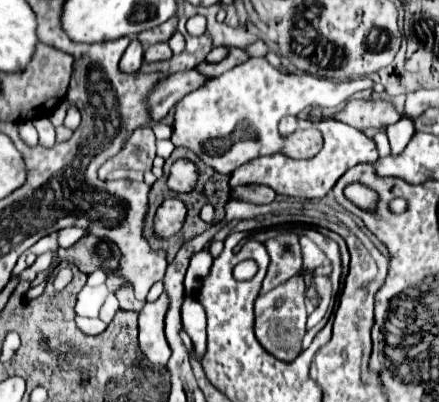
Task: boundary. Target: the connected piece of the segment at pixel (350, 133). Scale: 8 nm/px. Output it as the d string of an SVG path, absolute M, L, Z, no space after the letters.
M284 117L280 123L280 131L282 135L290 135L300 127L316 127L322 131L324 135L324 149L312 157L312 159L304 159L304 161L296 161L296 159L288 159L284 155L276 155L276 157L258 157L252 159L248 163L244 163L242 167L234 169L230 173L230 187L238 187L238 185L266 185L270 189L274 189L278 195L286 195L286 197L296 197L296 199L322 199L332 187L334 183L354 165L358 163L376 163L378 159L378 149L374 139L366 137L360 129L354 129L346 123L334 121L334 119L324 119L324 121L308 121L308 119L298 119L298 117Z

